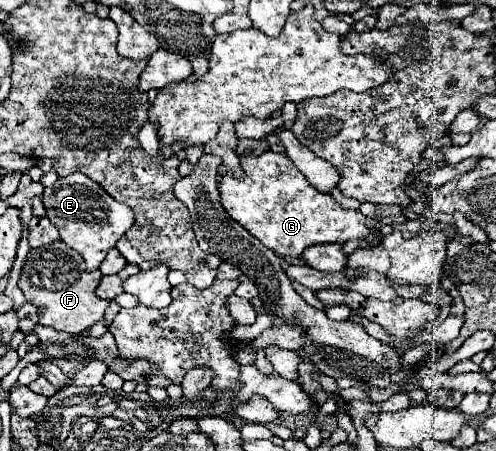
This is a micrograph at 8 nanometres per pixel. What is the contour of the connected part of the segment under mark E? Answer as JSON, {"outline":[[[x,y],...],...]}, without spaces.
{"outline":[[[72,173],[58,179],[54,185],[44,187],[44,207],[48,219],[56,225],[60,239],[82,255],[86,271],[94,271],[104,261],[106,253],[120,241],[120,237],[132,227],[134,213],[120,201],[114,201],[100,185],[82,173]]]}

